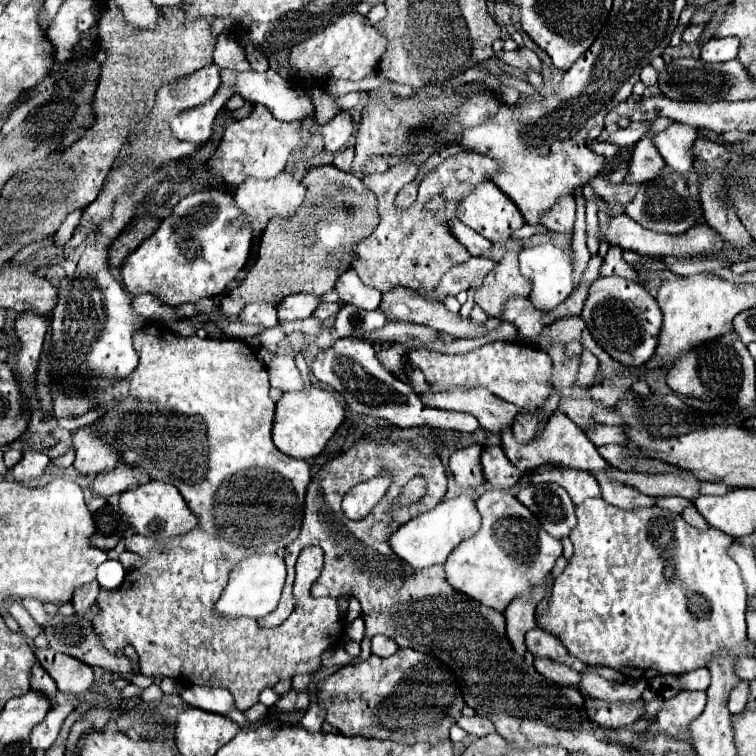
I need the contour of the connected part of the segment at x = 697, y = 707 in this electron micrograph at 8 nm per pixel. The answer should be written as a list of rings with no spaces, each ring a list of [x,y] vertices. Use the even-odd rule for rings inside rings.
[[[680,692],[680,694],[676,694],[676,696],[668,698],[668,700],[664,700],[662,708],[656,712],[656,718],[652,720],[648,730],[642,732],[640,736],[644,736],[644,734],[668,734],[672,738],[692,742],[688,726],[692,724],[692,720],[696,720],[702,714],[704,706],[706,706],[706,692]]]

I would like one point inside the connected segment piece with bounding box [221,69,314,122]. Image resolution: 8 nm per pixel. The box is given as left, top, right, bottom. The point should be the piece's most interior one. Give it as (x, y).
(287, 103)

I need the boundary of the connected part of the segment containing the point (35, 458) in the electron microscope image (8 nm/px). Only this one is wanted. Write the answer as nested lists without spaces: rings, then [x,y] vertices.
[[[22,450],[22,460],[12,468],[12,476],[20,484],[28,484],[30,480],[44,474],[44,468],[50,464],[50,458],[38,450]]]

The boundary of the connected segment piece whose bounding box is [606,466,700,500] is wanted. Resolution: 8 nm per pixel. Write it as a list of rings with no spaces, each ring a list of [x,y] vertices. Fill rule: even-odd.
[[[608,466],[608,476],[620,484],[636,488],[640,494],[648,496],[682,496],[688,500],[698,498],[698,484],[690,472],[682,474],[640,474],[640,472],[622,472]]]

